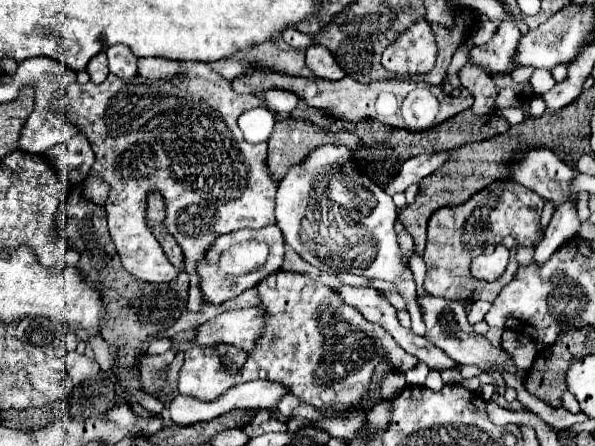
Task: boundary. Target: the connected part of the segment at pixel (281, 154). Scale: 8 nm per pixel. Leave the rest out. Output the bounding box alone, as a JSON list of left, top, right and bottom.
[267,120,359,184]

